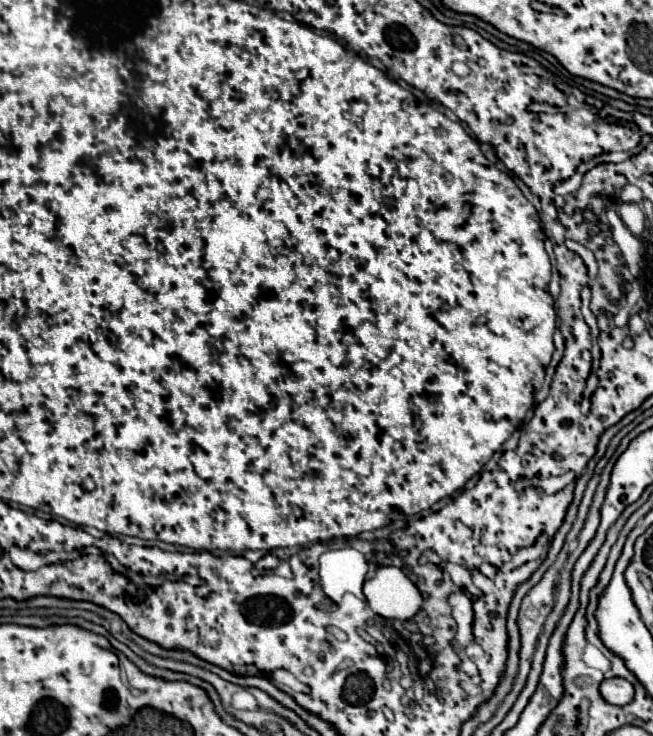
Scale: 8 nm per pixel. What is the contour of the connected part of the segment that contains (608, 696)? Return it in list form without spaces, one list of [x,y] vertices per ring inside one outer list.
[[[608,678],[600,684],[600,696],[604,702],[614,706],[624,706],[634,698],[634,688],[624,678]]]

